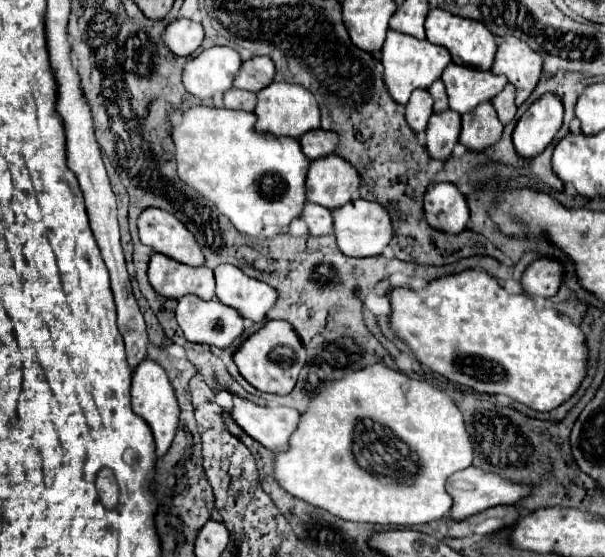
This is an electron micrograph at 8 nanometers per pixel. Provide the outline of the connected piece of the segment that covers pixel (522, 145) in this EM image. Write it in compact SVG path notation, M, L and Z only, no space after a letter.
M543 95L517 121L513 131L515 151L525 159L537 157L553 141L561 123L563 123L561 99L557 95Z

